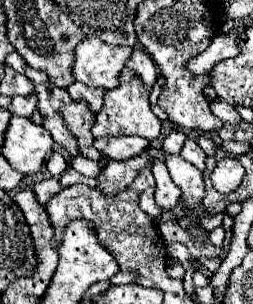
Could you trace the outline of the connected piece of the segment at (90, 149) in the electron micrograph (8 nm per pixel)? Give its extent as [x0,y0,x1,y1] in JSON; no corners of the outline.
[59,103,101,161]

